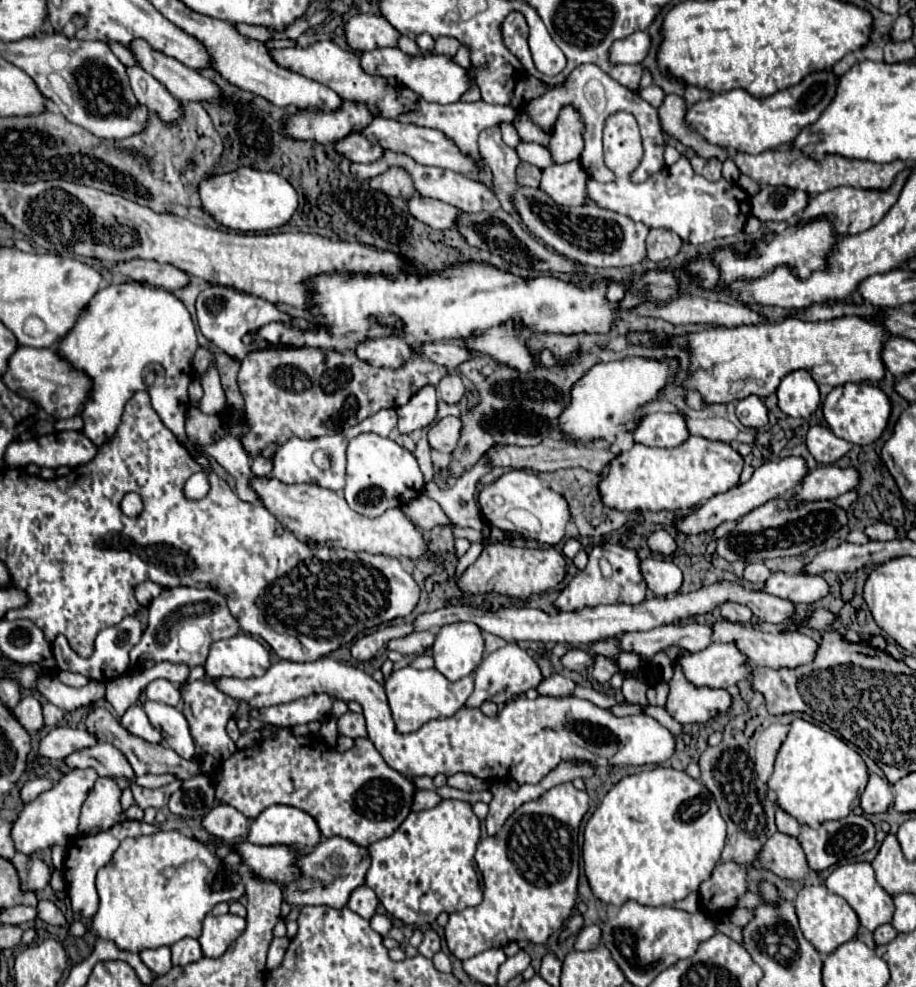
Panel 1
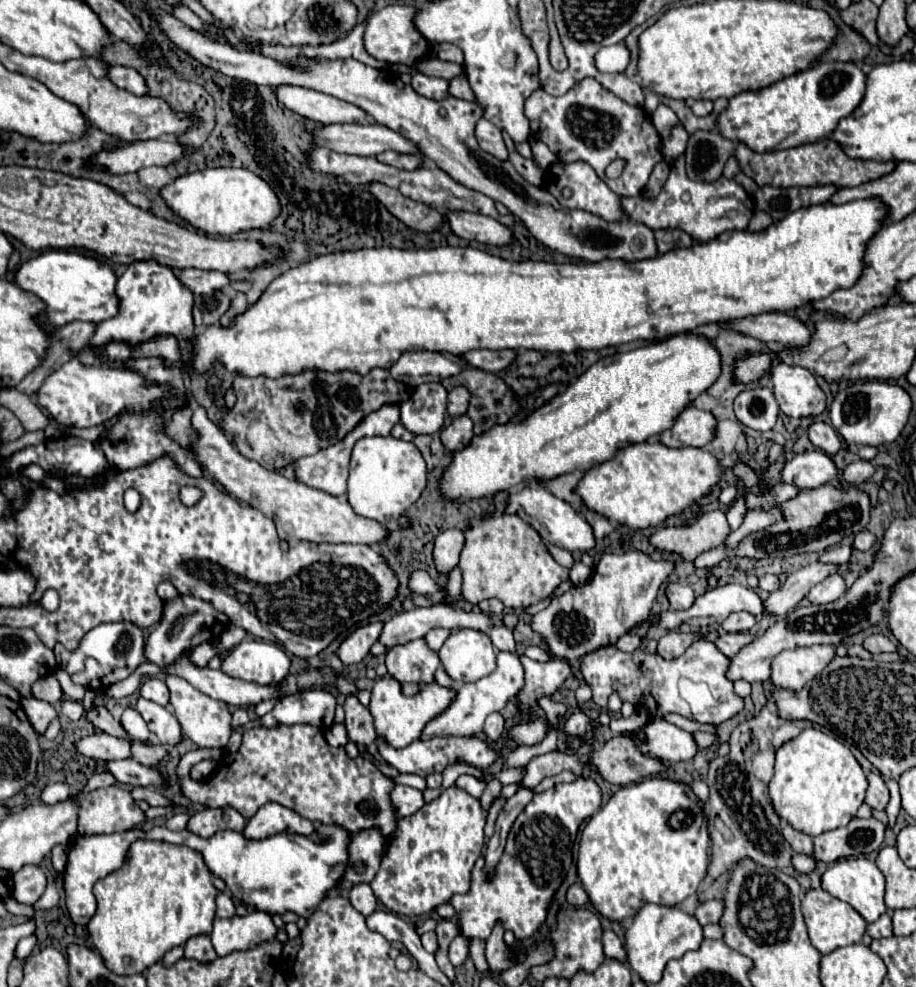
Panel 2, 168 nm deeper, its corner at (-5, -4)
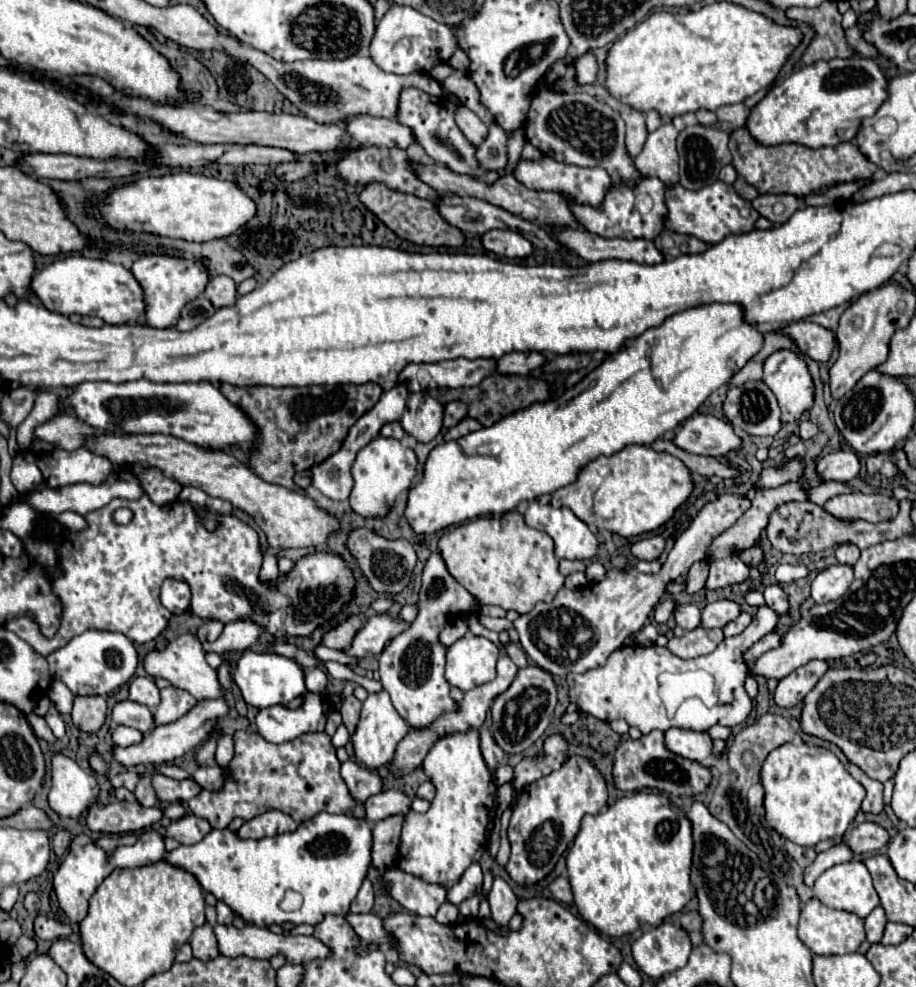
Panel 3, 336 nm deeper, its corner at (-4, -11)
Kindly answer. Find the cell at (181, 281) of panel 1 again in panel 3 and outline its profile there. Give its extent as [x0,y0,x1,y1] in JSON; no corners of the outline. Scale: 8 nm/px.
[204,276,238,308]

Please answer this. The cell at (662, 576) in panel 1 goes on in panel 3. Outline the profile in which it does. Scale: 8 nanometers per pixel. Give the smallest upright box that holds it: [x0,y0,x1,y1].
[674,604,700,630]

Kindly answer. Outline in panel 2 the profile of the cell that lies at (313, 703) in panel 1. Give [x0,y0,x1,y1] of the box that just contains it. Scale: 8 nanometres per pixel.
[261,689,335,729]

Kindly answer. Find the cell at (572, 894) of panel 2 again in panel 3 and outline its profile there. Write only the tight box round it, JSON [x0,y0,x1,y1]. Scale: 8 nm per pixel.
[548,876,572,904]

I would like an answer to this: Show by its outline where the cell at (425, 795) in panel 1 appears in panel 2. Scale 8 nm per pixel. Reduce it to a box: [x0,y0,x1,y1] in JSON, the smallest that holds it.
[391,785,425,817]

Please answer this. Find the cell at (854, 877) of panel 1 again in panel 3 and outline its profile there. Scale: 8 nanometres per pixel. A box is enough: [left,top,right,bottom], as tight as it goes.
[812,860,880,918]

